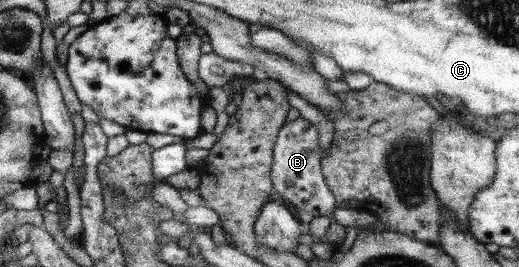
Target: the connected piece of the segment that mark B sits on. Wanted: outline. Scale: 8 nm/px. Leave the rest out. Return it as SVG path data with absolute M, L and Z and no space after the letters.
M299 116L287 121L279 131L273 147L273 164L270 177L274 189L278 191L296 212L310 211L314 216L331 216L335 207L335 197L324 180L321 170L321 152L318 146L318 129L308 119Z

